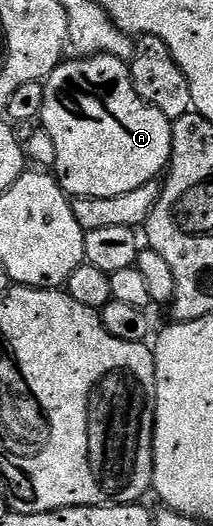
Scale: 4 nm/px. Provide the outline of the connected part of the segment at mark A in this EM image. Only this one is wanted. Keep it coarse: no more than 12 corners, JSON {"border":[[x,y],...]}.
{"border":[[70,57],[41,130],[71,197],[120,197],[170,162],[171,119],[127,60]]}

